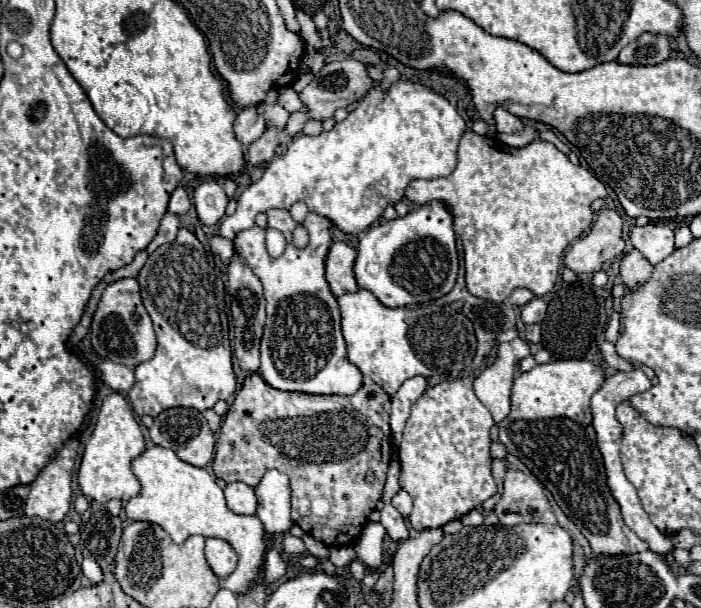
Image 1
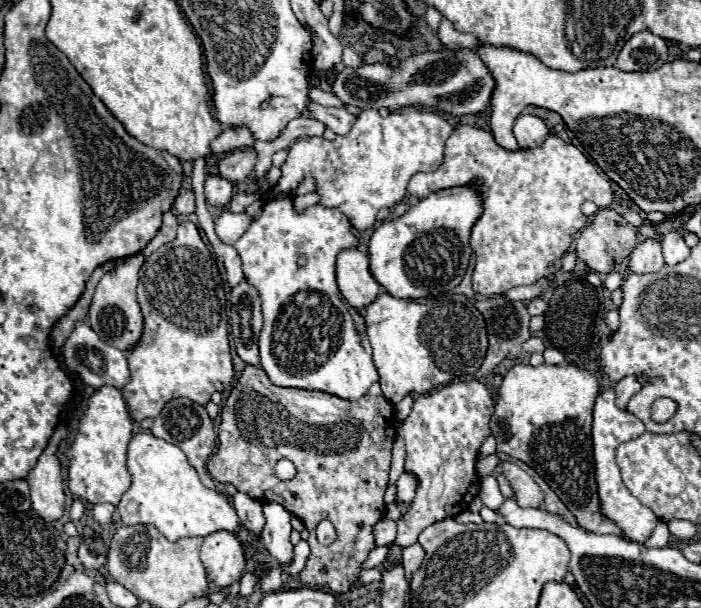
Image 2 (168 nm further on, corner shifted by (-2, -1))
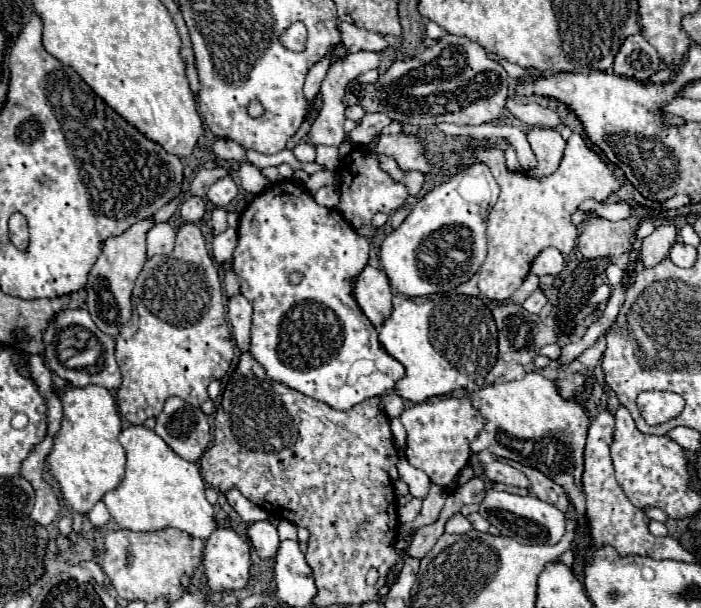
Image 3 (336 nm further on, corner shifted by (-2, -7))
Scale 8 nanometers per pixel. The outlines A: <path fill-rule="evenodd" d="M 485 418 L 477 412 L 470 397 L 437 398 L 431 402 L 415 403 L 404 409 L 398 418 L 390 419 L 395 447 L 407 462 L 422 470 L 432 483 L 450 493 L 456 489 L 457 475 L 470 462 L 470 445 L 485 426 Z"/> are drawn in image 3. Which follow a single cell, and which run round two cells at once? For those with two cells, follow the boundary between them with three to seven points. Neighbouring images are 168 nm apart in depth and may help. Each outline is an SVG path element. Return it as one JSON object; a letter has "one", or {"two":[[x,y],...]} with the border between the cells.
{"A":{"two":[[397,419],[400,421],[405,432],[405,447],[402,453]]}}

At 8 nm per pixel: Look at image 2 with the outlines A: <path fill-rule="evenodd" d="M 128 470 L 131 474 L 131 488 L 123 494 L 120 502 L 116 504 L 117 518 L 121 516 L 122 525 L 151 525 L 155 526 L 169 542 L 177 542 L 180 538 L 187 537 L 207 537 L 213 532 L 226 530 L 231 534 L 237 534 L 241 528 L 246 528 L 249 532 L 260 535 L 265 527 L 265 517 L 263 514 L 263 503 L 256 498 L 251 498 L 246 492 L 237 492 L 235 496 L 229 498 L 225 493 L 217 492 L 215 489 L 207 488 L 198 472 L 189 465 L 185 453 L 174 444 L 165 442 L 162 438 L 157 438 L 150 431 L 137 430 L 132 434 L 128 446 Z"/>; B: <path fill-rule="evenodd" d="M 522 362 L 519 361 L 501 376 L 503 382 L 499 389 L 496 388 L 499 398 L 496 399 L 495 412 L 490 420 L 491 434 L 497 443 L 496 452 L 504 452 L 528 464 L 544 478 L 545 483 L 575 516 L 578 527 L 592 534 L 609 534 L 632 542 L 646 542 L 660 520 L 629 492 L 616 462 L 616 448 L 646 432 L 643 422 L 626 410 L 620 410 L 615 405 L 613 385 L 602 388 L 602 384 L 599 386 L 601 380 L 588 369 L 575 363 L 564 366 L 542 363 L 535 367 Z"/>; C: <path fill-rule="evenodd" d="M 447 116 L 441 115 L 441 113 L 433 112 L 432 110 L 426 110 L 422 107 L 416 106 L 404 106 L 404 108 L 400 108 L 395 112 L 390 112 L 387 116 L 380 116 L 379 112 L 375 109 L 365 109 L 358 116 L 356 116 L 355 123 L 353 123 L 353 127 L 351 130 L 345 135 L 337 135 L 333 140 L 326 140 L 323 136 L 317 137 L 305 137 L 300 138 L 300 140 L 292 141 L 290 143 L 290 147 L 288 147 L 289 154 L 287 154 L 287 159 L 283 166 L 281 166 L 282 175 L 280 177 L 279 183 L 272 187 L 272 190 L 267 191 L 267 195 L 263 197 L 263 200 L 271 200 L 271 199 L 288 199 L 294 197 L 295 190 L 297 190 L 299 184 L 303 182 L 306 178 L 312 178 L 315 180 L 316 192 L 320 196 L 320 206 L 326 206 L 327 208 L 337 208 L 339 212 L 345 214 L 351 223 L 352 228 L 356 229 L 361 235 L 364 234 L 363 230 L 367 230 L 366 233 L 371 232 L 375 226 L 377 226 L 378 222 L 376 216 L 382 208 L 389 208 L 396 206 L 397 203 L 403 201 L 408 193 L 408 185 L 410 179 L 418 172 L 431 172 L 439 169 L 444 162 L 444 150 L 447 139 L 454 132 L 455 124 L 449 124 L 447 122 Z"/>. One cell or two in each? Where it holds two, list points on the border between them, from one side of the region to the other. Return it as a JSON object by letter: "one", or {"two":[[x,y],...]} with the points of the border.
{"A":{"two":[[231,498],[232,506],[242,527]]},"B":{"two":[[601,387],[593,402],[591,422],[594,475],[600,510],[622,531],[624,537]]},"C":"one"}

